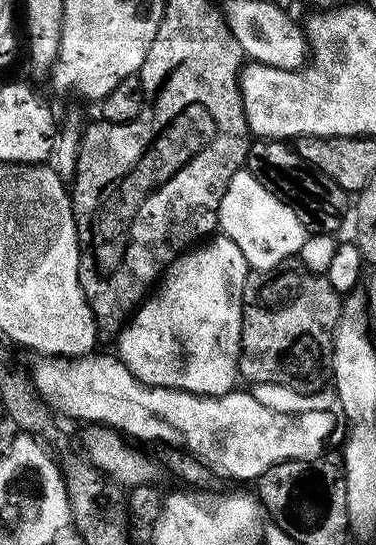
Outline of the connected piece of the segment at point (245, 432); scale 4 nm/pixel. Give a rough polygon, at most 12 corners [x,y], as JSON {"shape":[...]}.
{"shape":[[114,353],[36,357],[56,415],[254,483],[316,458],[330,409],[147,386]]}

